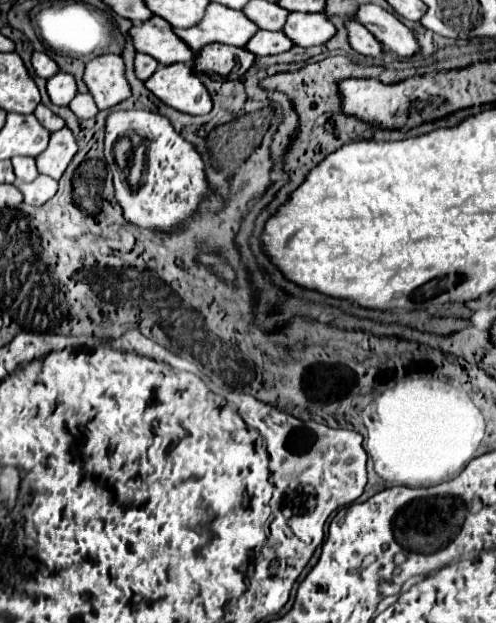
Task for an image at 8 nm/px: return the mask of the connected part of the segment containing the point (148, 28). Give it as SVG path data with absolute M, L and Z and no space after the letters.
M151 17L149 21L143 21L131 29L131 37L135 43L135 49L139 53L147 53L155 57L161 65L173 65L173 63L187 63L191 65L195 61L193 49L181 41L173 27L165 23L161 17Z

